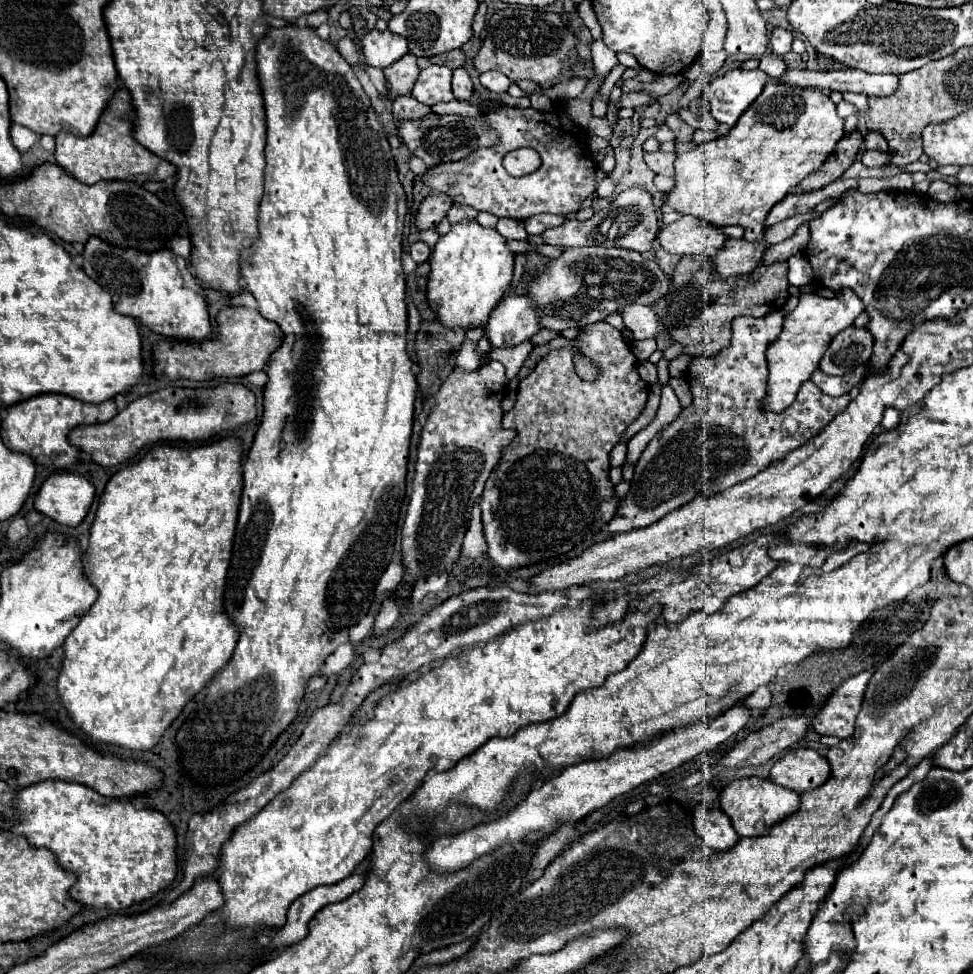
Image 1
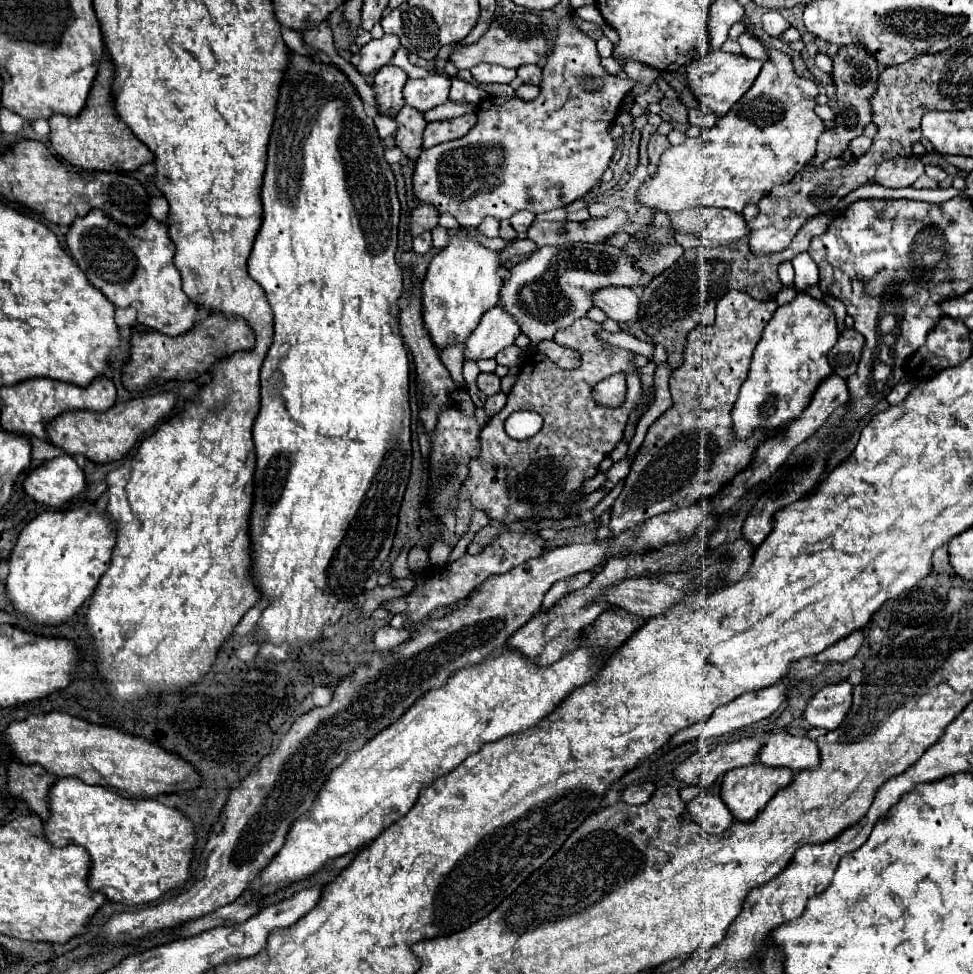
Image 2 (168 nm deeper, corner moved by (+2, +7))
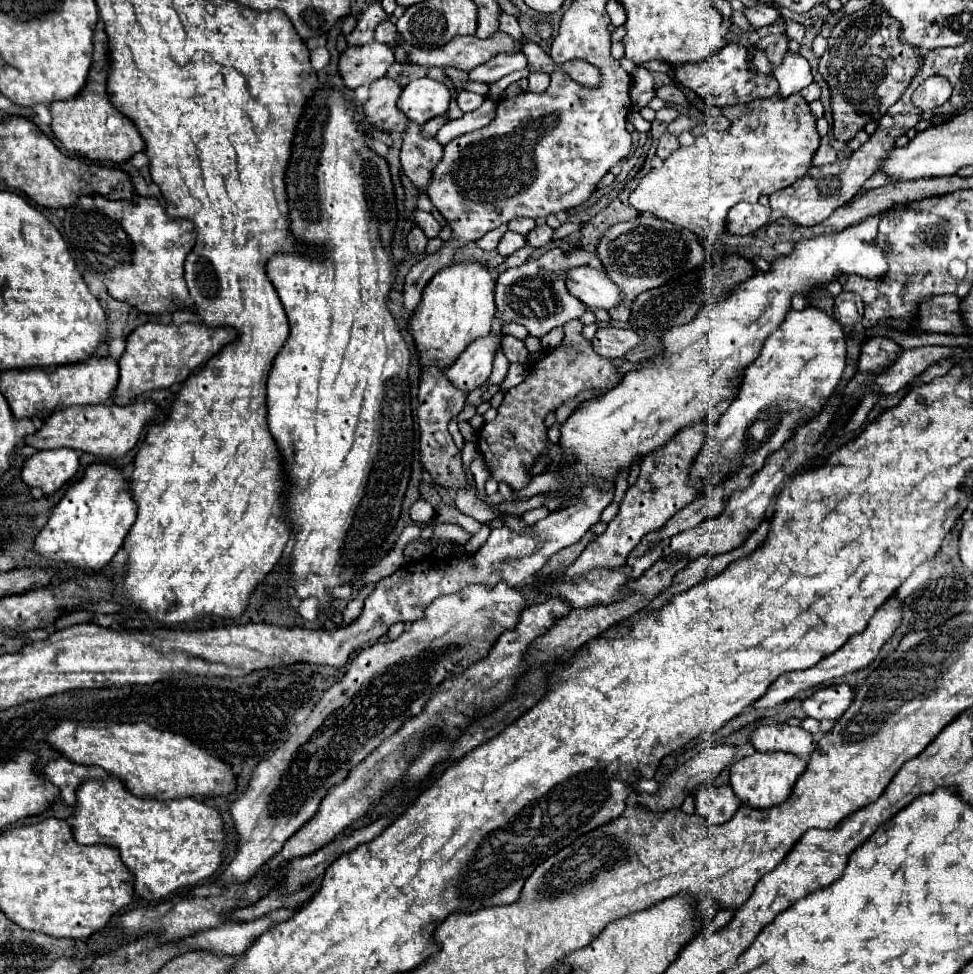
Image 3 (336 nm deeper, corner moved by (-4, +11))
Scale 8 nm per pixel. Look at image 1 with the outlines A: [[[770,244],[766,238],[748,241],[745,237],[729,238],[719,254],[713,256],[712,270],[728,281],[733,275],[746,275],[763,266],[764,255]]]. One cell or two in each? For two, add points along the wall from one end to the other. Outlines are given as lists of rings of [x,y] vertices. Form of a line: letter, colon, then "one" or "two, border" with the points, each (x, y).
A: one

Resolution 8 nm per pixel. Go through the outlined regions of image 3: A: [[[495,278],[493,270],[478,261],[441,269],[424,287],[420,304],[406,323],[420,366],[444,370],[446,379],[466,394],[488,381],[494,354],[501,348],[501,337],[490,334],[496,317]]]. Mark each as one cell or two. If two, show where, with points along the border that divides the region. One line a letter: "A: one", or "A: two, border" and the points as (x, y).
A: two, border (489, 334), (474, 340), (444, 370)

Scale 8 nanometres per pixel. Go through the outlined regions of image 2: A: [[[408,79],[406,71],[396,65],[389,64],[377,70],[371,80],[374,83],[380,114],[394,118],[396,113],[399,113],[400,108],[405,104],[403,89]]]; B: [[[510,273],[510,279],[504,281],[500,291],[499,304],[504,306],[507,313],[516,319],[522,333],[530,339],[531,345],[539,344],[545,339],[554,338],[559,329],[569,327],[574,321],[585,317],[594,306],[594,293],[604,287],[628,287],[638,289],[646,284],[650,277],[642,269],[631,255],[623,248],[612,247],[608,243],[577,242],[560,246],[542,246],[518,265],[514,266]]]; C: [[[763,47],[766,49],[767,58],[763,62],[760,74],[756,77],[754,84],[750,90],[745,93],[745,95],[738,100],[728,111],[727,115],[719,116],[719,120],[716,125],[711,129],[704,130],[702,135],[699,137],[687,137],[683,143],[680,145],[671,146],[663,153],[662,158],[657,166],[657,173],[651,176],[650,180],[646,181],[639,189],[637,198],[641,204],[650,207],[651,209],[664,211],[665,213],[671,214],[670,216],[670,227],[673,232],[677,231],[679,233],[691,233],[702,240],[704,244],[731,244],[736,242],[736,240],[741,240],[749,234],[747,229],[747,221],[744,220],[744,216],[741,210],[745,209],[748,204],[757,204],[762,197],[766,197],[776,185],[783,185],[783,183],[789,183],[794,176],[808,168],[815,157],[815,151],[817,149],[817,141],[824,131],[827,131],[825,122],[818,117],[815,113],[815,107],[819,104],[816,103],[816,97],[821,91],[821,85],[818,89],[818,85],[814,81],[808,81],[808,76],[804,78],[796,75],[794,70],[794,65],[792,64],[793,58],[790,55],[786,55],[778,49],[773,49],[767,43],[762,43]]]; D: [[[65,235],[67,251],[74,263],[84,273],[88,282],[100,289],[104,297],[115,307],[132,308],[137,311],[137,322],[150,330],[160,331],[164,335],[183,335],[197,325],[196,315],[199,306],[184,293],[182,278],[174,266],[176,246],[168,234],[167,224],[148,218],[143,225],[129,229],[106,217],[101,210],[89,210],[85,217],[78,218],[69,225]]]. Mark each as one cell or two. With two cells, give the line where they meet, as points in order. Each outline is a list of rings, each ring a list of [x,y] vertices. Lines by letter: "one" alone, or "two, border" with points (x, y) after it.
A: one
B: one
C: two, border (740, 211), (703, 205), (686, 207), (671, 214)
D: one

